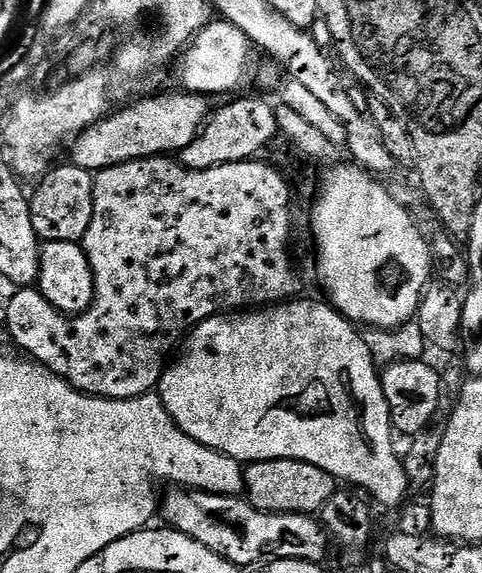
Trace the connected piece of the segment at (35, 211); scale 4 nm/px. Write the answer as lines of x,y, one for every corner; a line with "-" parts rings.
70,164
56,165
48,169
42,178
38,179
39,186
30,195
31,215
33,216
33,228
37,236
43,242
77,242
82,243
85,232
89,228
89,220
93,220
93,184
95,183
92,171
85,168
77,168

